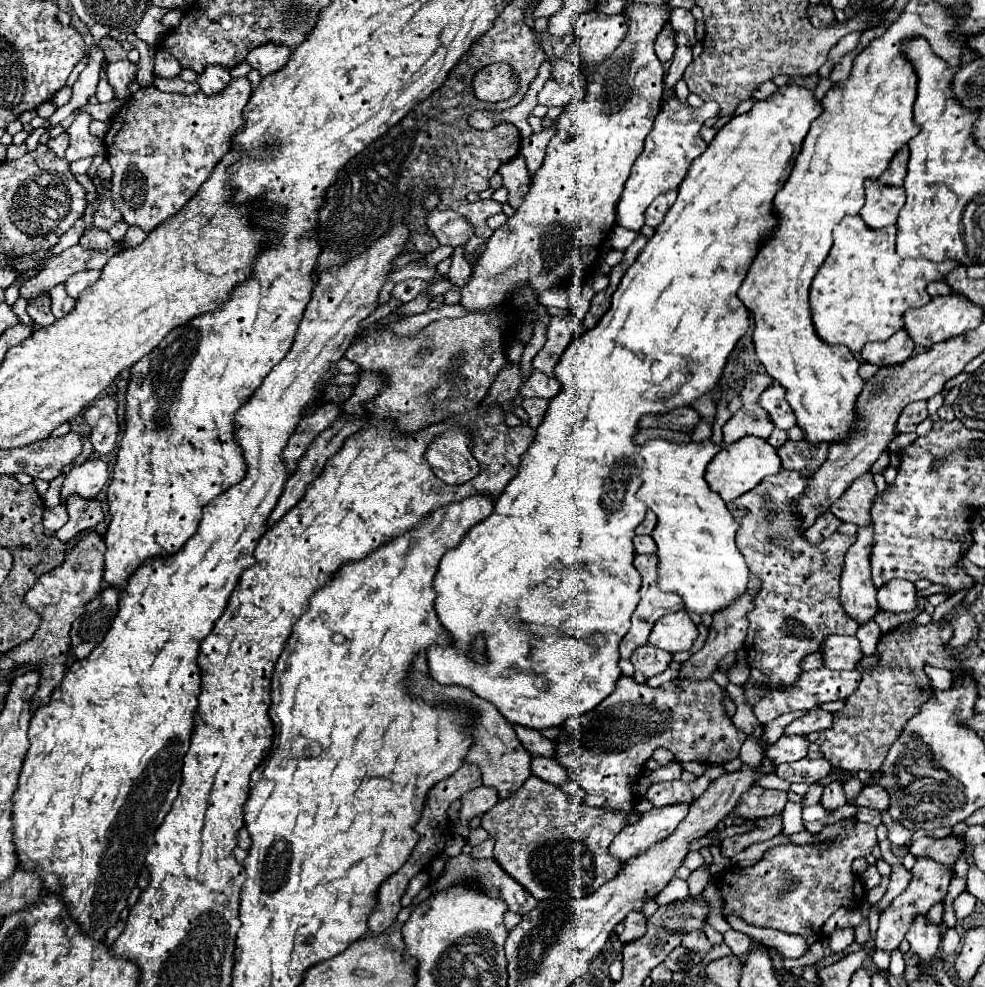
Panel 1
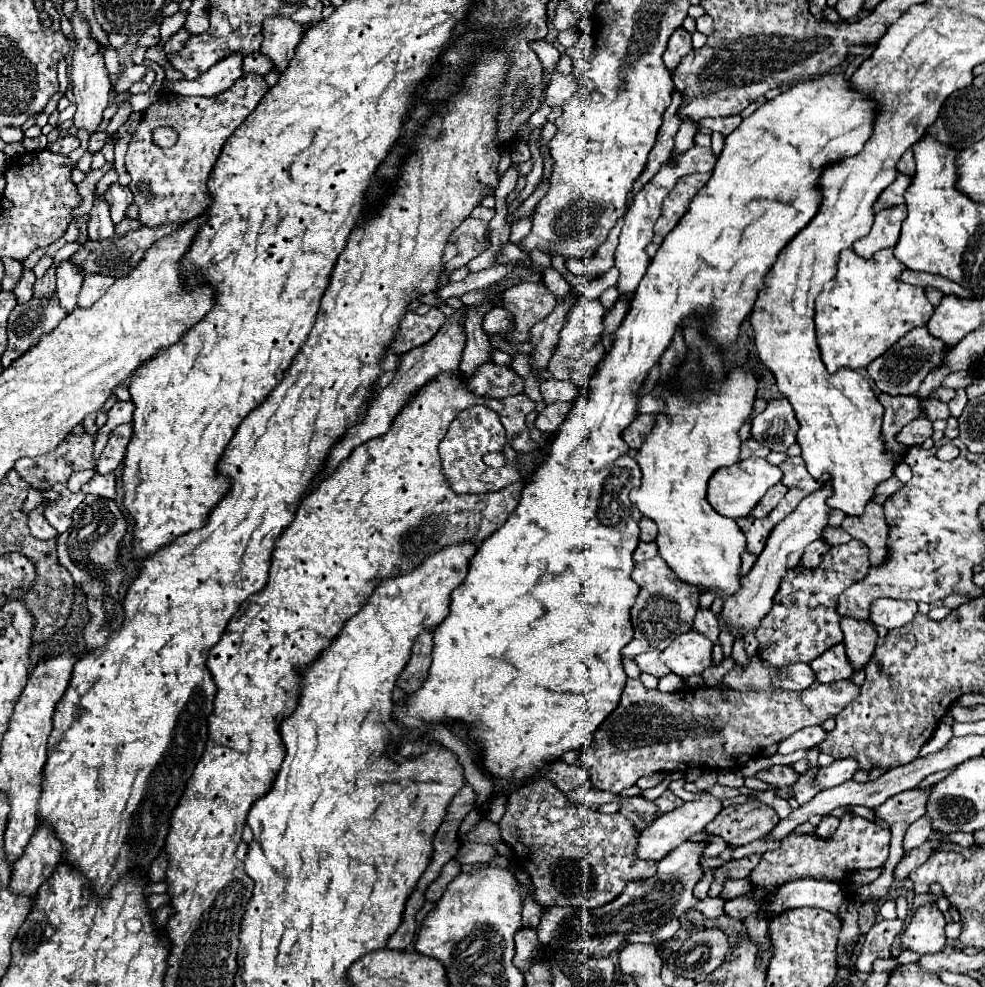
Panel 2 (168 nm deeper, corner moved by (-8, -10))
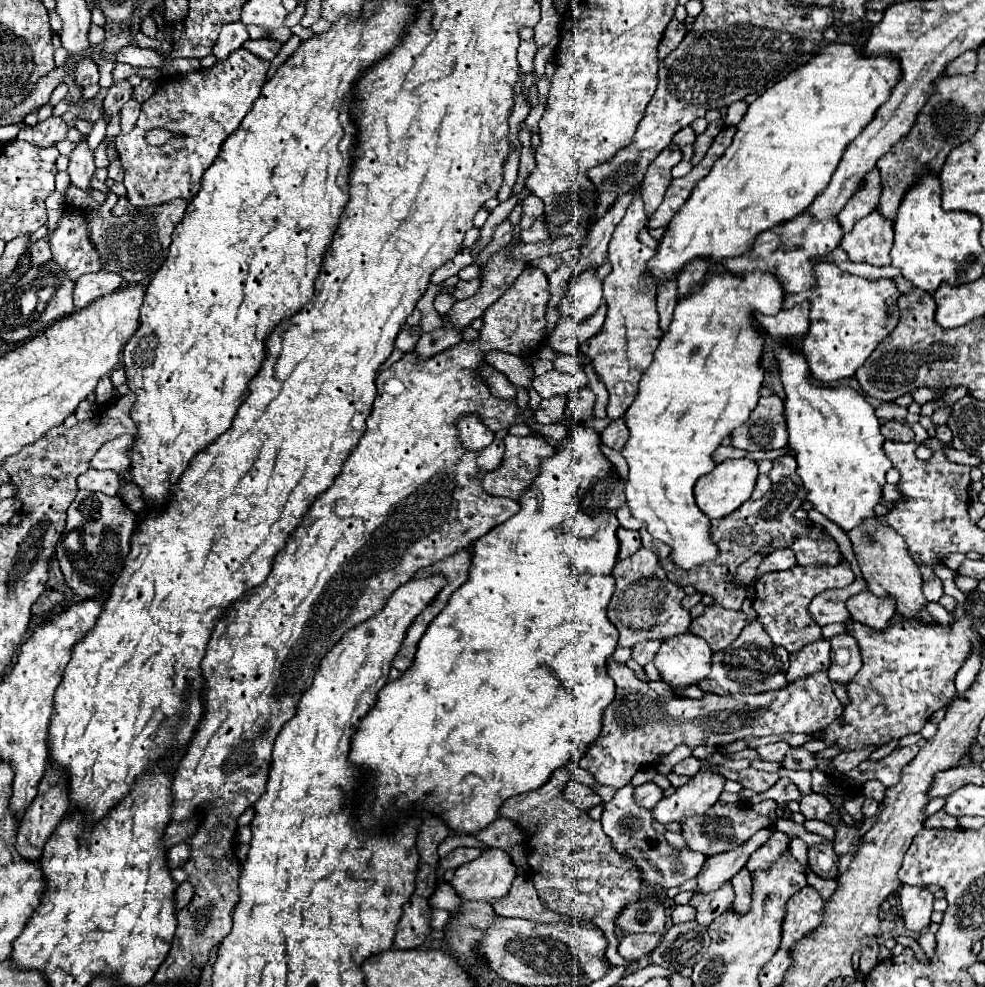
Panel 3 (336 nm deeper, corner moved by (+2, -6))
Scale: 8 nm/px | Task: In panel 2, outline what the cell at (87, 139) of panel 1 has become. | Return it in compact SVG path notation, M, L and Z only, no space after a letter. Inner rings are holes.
M78 9L72 11L68 21L72 23L72 33L74 33L74 51L72 51L72 69L70 69L72 91L74 91L76 105L78 105L78 111L74 115L74 125L76 129L86 129L94 133L102 121L102 111L110 103L110 91L112 91L112 83L110 83L108 71L104 67L104 57L102 57L104 47L90 35L90 25Z

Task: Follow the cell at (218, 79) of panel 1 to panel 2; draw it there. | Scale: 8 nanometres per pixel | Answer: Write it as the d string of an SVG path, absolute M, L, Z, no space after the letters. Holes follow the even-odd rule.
M230 53L220 61L220 65L214 65L208 69L208 73L188 81L168 81L164 79L164 89L180 95L218 95L220 91L228 89L236 79L242 77L242 53Z

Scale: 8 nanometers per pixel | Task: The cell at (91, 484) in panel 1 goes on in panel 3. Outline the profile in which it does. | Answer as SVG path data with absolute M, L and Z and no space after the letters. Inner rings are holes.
M88 469L78 477L78 489L88 489L88 491L100 491L106 495L116 495L120 489L118 473L114 471L96 471Z

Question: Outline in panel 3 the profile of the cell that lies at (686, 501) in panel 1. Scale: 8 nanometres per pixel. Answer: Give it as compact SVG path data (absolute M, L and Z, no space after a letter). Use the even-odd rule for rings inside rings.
M716 273L698 291L684 297L674 311L674 319L666 335L662 335L654 351L652 365L644 371L638 395L630 409L624 413L630 429L630 439L622 449L622 457L630 467L626 483L626 505L632 515L644 521L648 533L666 543L672 553L674 565L680 569L694 569L718 557L718 545L710 537L710 519L702 515L694 501L694 483L700 475L716 467L712 453L738 425L742 425L756 407L764 379L760 355L764 335L752 321L754 311L762 315L776 315L782 307L784 291L772 273L746 273L742 279L732 273Z

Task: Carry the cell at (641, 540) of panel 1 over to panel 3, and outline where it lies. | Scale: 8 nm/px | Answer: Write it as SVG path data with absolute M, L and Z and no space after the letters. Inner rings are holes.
M620 529L620 559L626 559L628 555L636 553L638 547L642 547L640 543L640 533L638 531L626 531Z

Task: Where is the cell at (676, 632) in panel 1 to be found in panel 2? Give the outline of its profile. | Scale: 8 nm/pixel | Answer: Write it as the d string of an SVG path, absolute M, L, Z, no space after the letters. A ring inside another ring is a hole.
M692 629L676 637L676 641L662 651L660 661L682 679L702 675L708 667L712 667L712 641Z

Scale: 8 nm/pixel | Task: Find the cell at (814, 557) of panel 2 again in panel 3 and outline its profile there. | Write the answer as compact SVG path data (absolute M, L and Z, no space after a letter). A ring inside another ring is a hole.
M778 549L778 551L770 553L766 557L766 561L762 561L762 565L758 567L758 573L764 575L768 571L782 571L782 569L790 569L794 565L798 565L794 551L792 549Z

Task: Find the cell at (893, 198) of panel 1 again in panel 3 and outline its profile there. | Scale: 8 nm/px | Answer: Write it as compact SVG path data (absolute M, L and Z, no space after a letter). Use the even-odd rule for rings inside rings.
M878 211L866 215L842 239L842 249L850 261L866 261L870 265L890 265L892 249L892 221L886 221Z

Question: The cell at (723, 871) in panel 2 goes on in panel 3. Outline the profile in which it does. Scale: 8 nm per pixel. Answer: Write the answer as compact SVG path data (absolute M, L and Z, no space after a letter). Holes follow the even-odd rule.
M728 881L722 885L722 889L716 889L714 893L694 893L690 899L690 905L696 909L696 923L708 927L716 917L720 917L734 901L734 889Z

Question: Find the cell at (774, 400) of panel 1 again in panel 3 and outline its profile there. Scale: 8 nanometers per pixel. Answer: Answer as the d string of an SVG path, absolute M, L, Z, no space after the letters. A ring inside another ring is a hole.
M778 395L760 397L750 419L732 431L732 445L746 451L780 449L788 445L784 403Z

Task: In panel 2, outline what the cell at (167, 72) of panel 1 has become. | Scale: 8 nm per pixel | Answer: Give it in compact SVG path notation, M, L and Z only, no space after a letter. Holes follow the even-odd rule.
M182 27L178 33L174 33L174 35L168 39L168 43L164 45L164 51L166 51L166 53L176 53L178 49L184 47L184 43L186 43L188 39L190 39L190 33L188 33L186 27Z

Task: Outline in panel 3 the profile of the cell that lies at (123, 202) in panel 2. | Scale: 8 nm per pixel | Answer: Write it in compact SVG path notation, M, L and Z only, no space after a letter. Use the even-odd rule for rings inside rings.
M96 169L96 173L94 173L94 177L92 177L90 185L92 185L92 189L102 191L104 195L108 195L108 193L110 193L110 189L106 187L106 169Z

